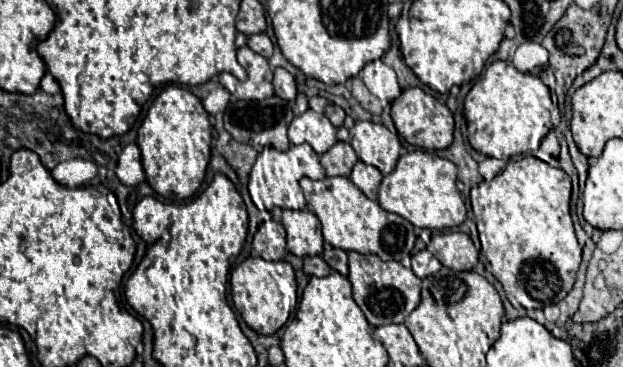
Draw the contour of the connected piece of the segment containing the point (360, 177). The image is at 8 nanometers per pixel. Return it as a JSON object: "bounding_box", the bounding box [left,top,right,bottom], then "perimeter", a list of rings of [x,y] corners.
{"bounding_box":[351,162,383,200],"perimeter":[[[357,162],[353,166],[353,172],[351,172],[351,180],[353,184],[371,200],[377,200],[377,188],[383,180],[383,174],[375,168],[375,166],[369,166],[365,162]]]}

